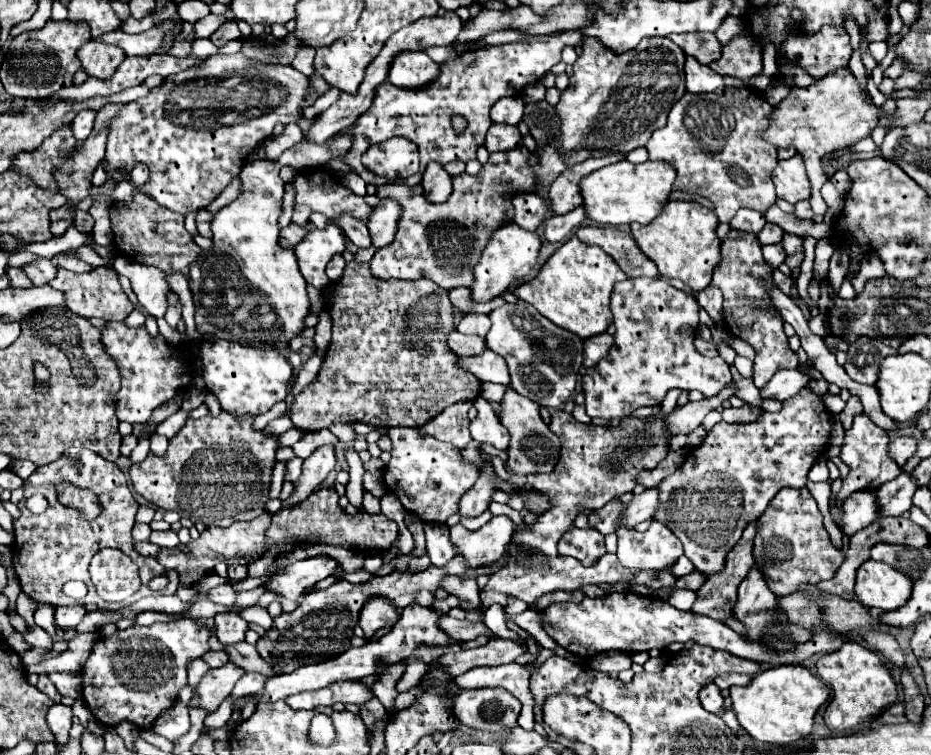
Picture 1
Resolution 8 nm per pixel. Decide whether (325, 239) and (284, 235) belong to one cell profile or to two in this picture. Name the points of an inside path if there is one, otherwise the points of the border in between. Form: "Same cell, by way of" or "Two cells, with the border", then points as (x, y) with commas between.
Two cells, with the border (294, 249), (311, 228)

